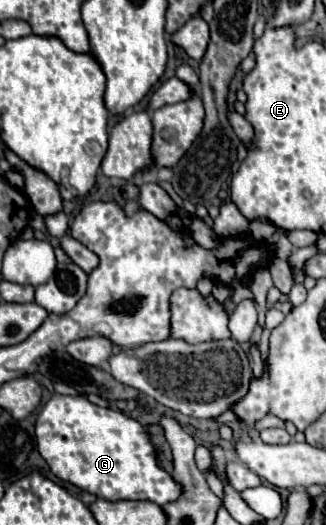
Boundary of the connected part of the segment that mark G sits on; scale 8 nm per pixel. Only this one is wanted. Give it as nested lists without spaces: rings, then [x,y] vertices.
[[[56,393],[36,419],[36,439],[40,455],[58,479],[102,499],[150,499],[166,505],[182,493],[182,487],[156,465],[146,429],[126,413],[92,405],[86,397]]]

